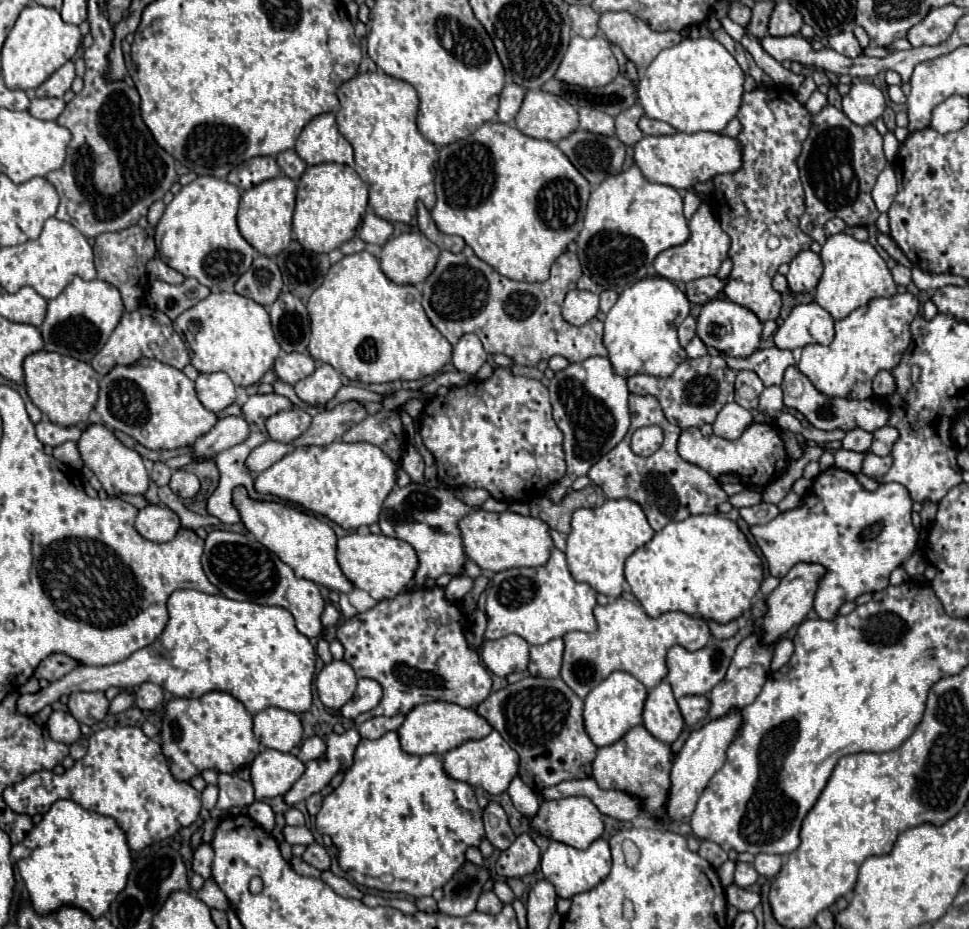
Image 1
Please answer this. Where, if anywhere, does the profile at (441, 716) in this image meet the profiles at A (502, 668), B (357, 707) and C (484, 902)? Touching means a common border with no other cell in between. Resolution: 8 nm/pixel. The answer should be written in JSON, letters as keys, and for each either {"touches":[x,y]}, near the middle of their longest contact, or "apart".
{"A":"apart","B":"apart","C":"apart"}

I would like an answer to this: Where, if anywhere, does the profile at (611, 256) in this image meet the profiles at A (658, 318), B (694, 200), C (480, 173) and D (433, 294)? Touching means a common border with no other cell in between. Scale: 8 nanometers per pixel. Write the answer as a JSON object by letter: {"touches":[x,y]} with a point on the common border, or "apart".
{"A":{"touches":[635,282]},"B":{"touches":[683,207]},"C":{"touches":[584,214]},"D":{"touches":[579,262]}}

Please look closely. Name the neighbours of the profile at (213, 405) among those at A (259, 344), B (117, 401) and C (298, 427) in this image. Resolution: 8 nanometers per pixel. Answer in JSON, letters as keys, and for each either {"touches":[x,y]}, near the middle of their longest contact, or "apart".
{"A":{"touches":[224,372]},"B":{"touches":[200,400]},"C":"apart"}

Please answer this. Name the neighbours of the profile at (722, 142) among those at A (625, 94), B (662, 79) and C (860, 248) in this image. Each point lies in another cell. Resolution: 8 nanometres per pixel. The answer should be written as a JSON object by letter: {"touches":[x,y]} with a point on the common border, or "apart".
{"A":"apart","B":{"touches":[698,131]},"C":"apart"}

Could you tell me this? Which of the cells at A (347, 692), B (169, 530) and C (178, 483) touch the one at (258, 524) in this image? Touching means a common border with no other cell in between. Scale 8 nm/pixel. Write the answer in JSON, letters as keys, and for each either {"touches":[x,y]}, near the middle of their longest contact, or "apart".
{"A":"apart","B":"apart","C":"apart"}

